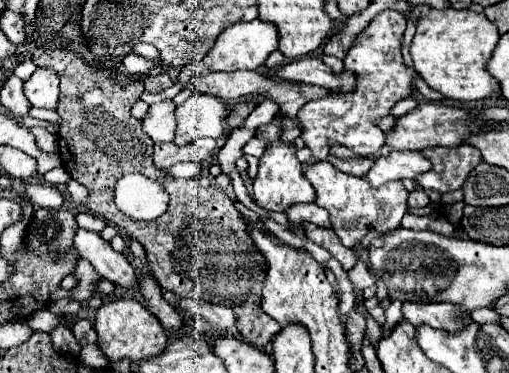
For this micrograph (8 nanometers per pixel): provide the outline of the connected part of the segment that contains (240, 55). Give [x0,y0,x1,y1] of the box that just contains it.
[179,20,277,84]

